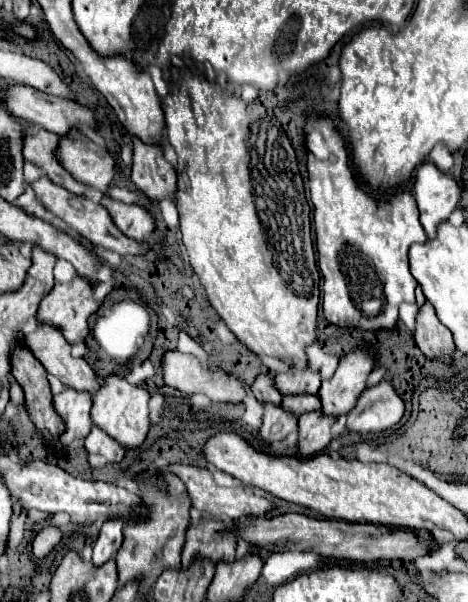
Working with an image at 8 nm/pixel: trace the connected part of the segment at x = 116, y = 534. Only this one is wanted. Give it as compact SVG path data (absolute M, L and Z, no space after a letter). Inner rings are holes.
M117 518L105 522L93 546L93 566L101 566L109 558L113 558L115 552L121 548L121 544L123 544L123 522Z

